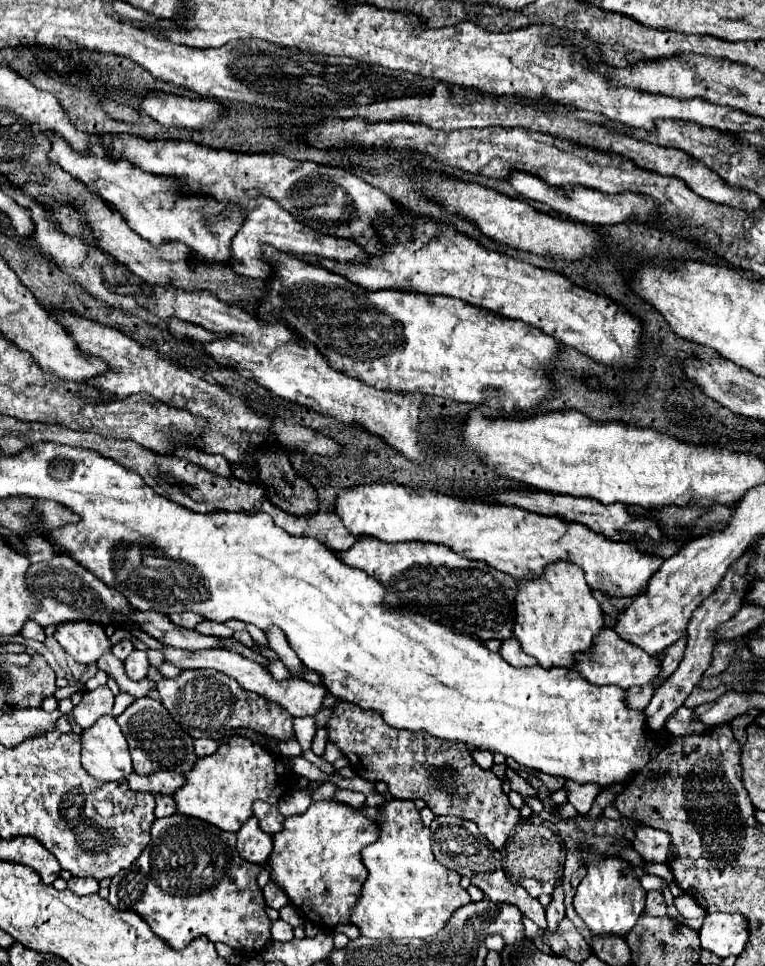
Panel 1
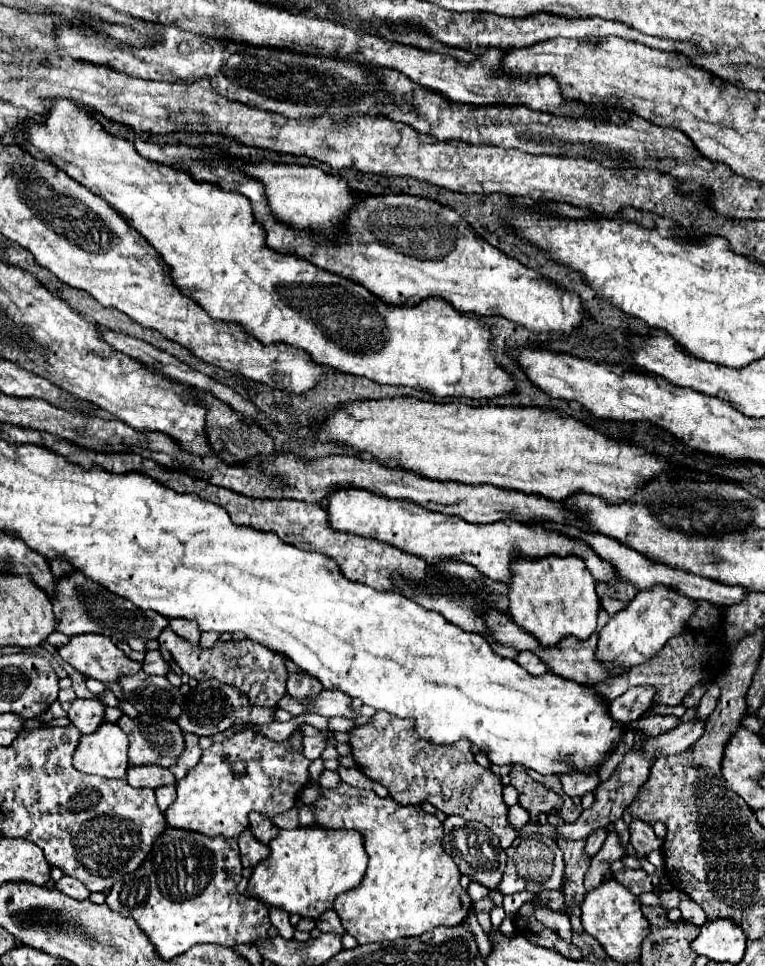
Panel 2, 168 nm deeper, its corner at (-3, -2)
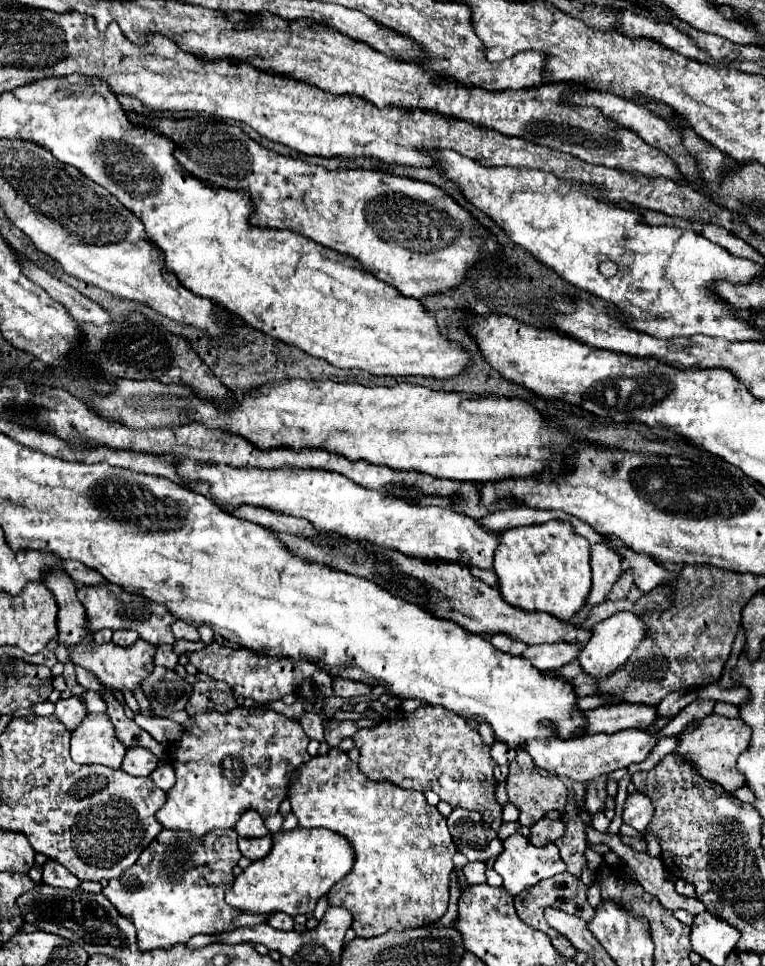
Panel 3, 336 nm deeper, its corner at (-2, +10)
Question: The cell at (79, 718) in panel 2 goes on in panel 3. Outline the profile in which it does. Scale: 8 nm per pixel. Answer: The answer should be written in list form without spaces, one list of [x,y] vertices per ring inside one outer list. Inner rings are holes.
[[[71,696],[71,698],[67,698],[67,700],[57,700],[53,714],[55,714],[57,720],[63,722],[65,728],[71,730],[71,732],[73,732],[73,730],[81,724],[81,720],[87,716],[87,712],[85,712],[85,708],[83,708],[83,704],[81,704],[81,700],[79,700],[77,696]]]

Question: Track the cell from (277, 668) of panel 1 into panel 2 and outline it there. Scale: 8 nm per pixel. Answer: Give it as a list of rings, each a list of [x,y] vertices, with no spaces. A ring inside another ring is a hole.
[[[164,628],[160,638],[160,646],[172,652],[174,662],[186,672],[190,678],[196,680],[206,680],[206,678],[218,678],[220,682],[232,684],[238,690],[242,690],[250,702],[258,706],[276,706],[278,698],[286,694],[286,678],[288,670],[284,666],[284,658],[280,660],[280,654],[274,650],[252,642],[252,640],[242,640],[242,642],[222,642],[218,640],[212,648],[204,648],[200,644],[186,642],[184,638],[178,638],[170,628]]]

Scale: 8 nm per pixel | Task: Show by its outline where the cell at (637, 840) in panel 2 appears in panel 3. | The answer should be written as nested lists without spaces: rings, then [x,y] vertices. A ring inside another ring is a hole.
[[[633,792],[627,796],[625,800],[625,810],[623,810],[623,822],[633,826],[637,832],[645,832],[649,822],[653,818],[653,804],[651,800],[641,794],[641,792]]]

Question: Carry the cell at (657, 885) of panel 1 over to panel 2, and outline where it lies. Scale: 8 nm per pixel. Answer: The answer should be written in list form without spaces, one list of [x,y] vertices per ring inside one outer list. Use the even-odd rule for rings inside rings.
[[[622,870],[618,874],[614,874],[614,878],[618,878],[618,882],[624,882],[624,886],[634,892],[634,894],[642,894],[642,892],[654,892],[656,884],[654,878],[650,874],[646,874],[644,870]]]

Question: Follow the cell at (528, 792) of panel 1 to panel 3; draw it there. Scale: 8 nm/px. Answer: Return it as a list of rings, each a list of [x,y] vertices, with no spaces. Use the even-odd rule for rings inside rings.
[[[517,750],[517,758],[509,766],[509,776],[507,776],[507,796],[509,802],[519,808],[519,822],[523,826],[533,826],[533,822],[545,818],[551,810],[563,810],[565,800],[567,800],[567,788],[563,780],[557,776],[543,776],[531,762],[529,754],[523,750]]]

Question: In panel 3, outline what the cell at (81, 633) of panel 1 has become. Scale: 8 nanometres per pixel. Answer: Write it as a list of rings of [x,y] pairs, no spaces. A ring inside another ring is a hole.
[[[137,640],[133,646],[127,646],[127,648],[121,648],[113,642],[109,644],[101,644],[101,646],[95,646],[93,648],[93,654],[89,654],[89,650],[71,650],[71,658],[75,664],[83,666],[85,670],[93,672],[99,682],[107,688],[113,688],[113,690],[135,690],[151,672],[153,672],[153,656],[155,656],[155,646],[145,642],[145,640]]]

